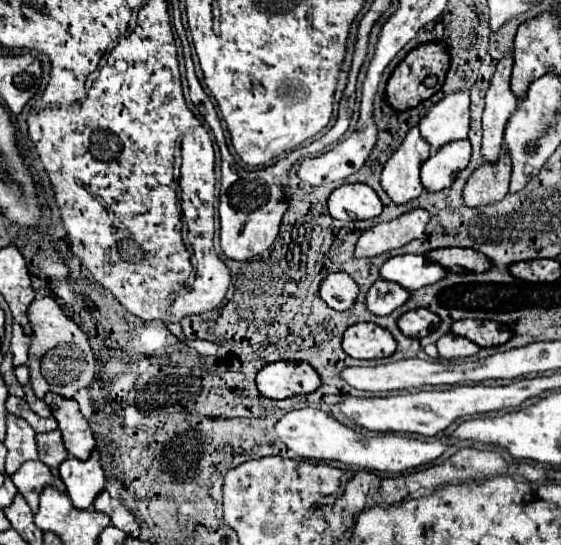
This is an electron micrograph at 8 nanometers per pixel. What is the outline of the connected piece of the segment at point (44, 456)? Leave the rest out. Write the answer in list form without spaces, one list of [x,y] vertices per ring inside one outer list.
[[[51,430],[51,432],[45,432],[45,434],[37,434],[37,446],[39,446],[39,460],[45,462],[51,468],[51,472],[57,476],[59,464],[69,456],[65,446],[63,446],[61,432]]]

